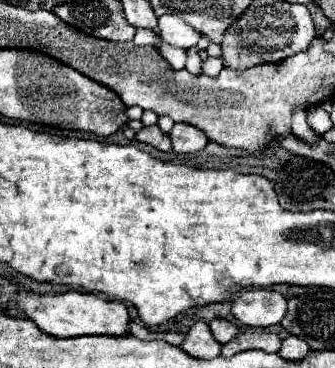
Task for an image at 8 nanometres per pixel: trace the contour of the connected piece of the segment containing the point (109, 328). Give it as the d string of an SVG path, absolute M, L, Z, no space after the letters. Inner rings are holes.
M23 291L19 293L21 311L31 317L31 321L53 337L81 337L81 335L111 335L123 337L129 335L129 311L121 301L105 301L91 293L67 291L59 295L37 295Z

